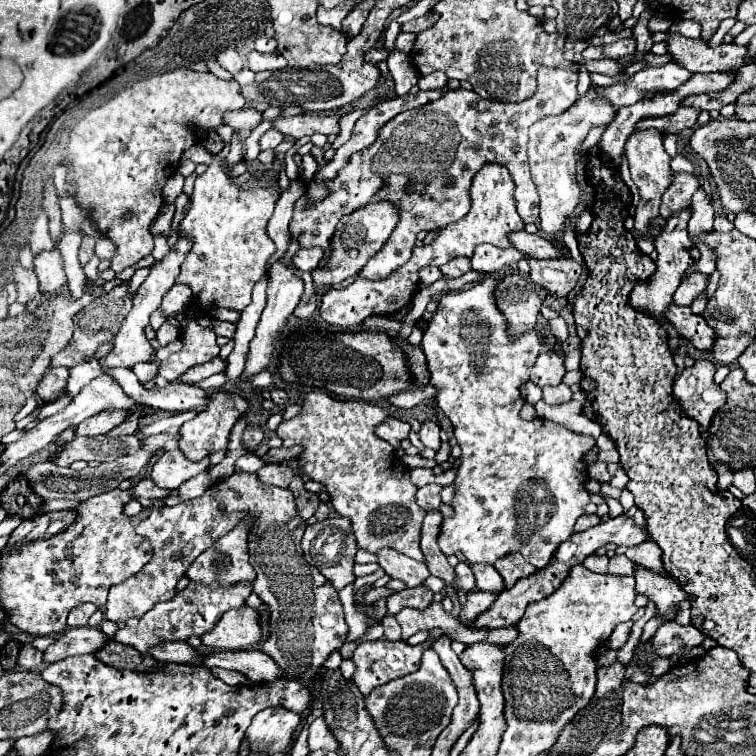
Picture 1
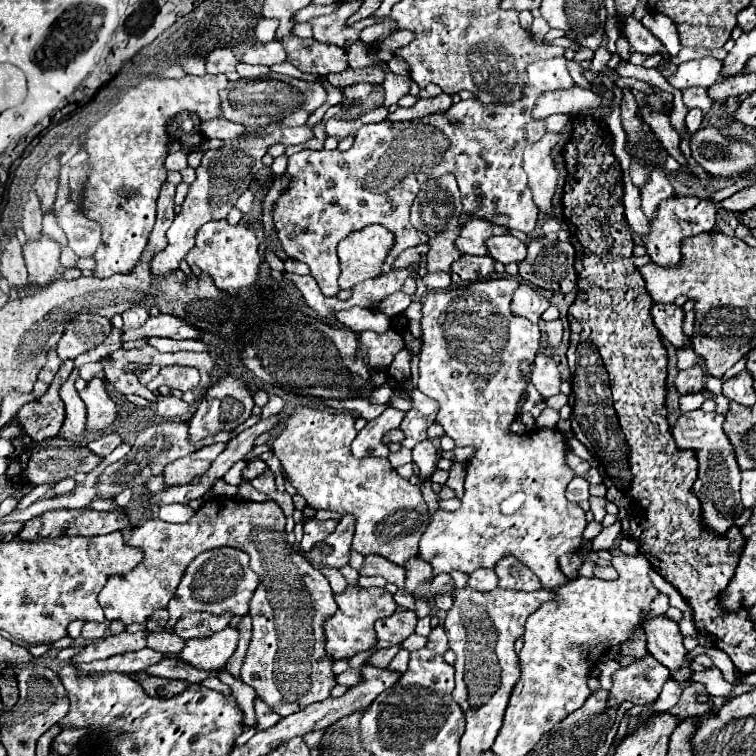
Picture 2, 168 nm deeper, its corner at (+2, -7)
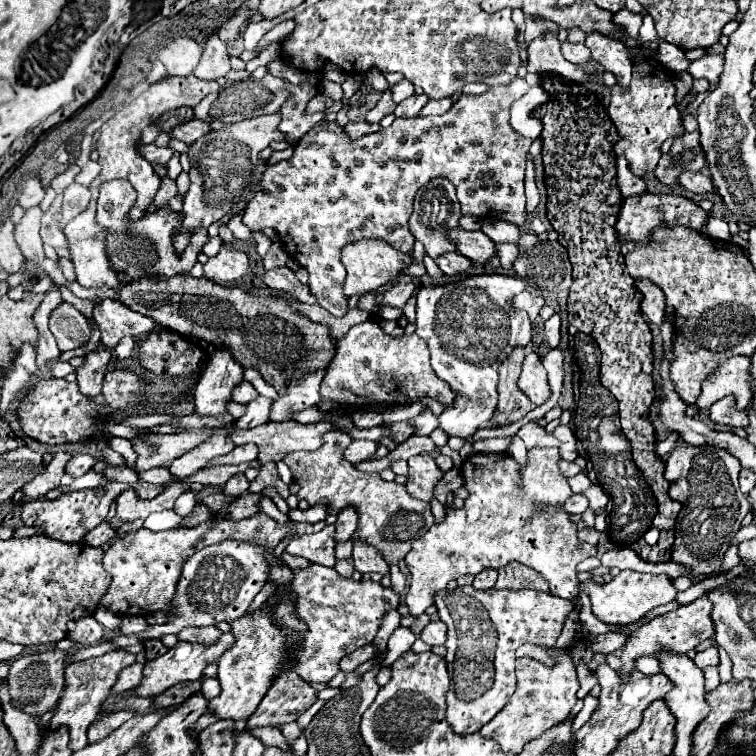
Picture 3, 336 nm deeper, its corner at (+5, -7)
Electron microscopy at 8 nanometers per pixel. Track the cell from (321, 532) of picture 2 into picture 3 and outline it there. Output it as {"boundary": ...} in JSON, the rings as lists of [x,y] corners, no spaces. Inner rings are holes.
{"boundary":[[[327,524],[317,534],[293,536],[289,540],[289,544],[285,546],[285,552],[293,554],[293,556],[301,556],[301,558],[305,558],[309,562],[333,568],[335,562],[337,562],[335,552],[333,552],[333,546],[335,546],[335,538],[333,536],[335,536],[335,526]]]}

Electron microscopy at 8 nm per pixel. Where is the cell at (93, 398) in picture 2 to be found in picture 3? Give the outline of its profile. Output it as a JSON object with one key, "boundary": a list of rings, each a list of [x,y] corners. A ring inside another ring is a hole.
{"boundary":[[[107,350],[89,352],[85,356],[85,364],[75,370],[81,394],[93,396],[93,398],[101,394],[101,386],[103,386],[103,378],[105,378],[109,360],[111,360],[111,352]]]}

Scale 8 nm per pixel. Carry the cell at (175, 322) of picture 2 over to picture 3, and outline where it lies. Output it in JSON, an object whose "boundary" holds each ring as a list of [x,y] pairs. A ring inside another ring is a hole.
{"boundary":[[[101,298],[93,306],[93,320],[97,322],[101,330],[101,344],[105,348],[115,348],[117,342],[123,336],[147,336],[151,330],[155,330],[155,322],[147,316],[141,316],[133,310],[129,310],[119,300]]]}

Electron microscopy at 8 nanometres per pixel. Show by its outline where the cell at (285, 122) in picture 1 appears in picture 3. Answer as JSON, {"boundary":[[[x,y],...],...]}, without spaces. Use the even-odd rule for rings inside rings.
{"boundary":[[[279,114],[269,116],[253,116],[241,122],[223,124],[213,122],[211,130],[197,142],[189,146],[189,178],[191,188],[187,196],[183,198],[183,226],[177,236],[173,236],[173,244],[177,252],[183,252],[189,244],[189,232],[195,228],[209,228],[213,222],[223,218],[237,202],[251,198],[251,182],[253,182],[253,170],[257,166],[257,156],[263,148],[269,146],[273,140],[283,140],[281,132],[277,130],[281,122]]]}

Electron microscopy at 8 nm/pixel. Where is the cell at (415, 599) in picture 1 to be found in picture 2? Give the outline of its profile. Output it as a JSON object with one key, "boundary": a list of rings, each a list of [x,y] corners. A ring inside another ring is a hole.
{"boundary":[[[398,610],[392,616],[376,620],[376,636],[378,644],[376,648],[388,648],[392,644],[404,642],[410,634],[414,634],[418,616],[414,610]]]}

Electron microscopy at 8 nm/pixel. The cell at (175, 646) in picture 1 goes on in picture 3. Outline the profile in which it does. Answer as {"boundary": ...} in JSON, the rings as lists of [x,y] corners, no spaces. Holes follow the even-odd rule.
{"boundary":[[[113,650],[113,652],[107,652],[99,658],[71,662],[65,668],[65,688],[63,688],[63,694],[59,698],[59,704],[57,704],[57,710],[53,716],[53,728],[57,728],[57,724],[69,726],[69,730],[71,730],[69,742],[71,742],[73,752],[77,752],[89,744],[87,742],[87,728],[99,716],[101,704],[107,700],[105,696],[109,696],[109,688],[117,680],[117,672],[121,672],[121,668],[127,668],[133,662],[135,662],[133,654],[129,654],[125,650]]]}

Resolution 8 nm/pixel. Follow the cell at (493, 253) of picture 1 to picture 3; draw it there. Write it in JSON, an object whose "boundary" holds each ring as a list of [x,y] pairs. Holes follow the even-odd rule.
{"boundary":[[[449,252],[437,258],[437,266],[445,276],[459,276],[471,268],[471,260],[465,260],[465,256],[461,256],[459,252]]]}

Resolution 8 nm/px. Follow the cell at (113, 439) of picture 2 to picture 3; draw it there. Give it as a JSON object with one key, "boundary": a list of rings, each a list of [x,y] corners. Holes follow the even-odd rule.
{"boundary":[[[77,454],[69,460],[69,464],[65,464],[65,474],[73,476],[73,478],[79,478],[85,472],[89,472],[95,462],[97,462],[97,458],[89,456],[89,454]]]}

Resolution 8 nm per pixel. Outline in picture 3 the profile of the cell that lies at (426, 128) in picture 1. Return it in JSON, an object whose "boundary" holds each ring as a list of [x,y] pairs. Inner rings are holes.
{"boundary":[[[515,78],[509,86],[501,86],[501,88],[489,88],[485,94],[481,96],[471,96],[471,94],[461,94],[461,98],[451,106],[449,112],[441,114],[441,116],[417,116],[417,118],[395,118],[393,124],[387,128],[387,130],[381,130],[377,134],[369,134],[369,136],[363,136],[363,138],[357,138],[357,140],[351,140],[345,130],[337,124],[337,122],[329,122],[329,120],[321,120],[317,122],[307,134],[305,138],[301,138],[293,150],[293,156],[287,160],[287,162],[277,162],[277,164],[269,164],[261,176],[261,182],[259,182],[259,192],[253,196],[253,200],[247,204],[245,212],[243,212],[243,224],[249,228],[249,230],[263,230],[263,228],[273,228],[287,254],[291,258],[295,258],[307,272],[309,272],[309,290],[311,294],[317,298],[317,304],[323,306],[329,314],[333,316],[345,316],[347,314],[347,296],[343,294],[343,282],[345,282],[345,268],[341,268],[341,272],[337,272],[337,264],[341,264],[341,256],[337,256],[337,244],[351,244],[355,242],[355,232],[373,232],[373,238],[377,240],[383,240],[387,244],[403,244],[403,252],[411,252],[413,250],[413,234],[407,230],[407,220],[411,216],[411,210],[413,210],[413,198],[417,194],[417,190],[431,178],[437,178],[437,176],[443,176],[443,178],[449,178],[457,190],[457,198],[459,198],[459,204],[463,208],[463,214],[471,214],[471,216],[477,216],[477,218],[495,218],[495,220],[501,220],[505,214],[511,214],[511,224],[515,226],[523,226],[525,224],[525,192],[523,192],[523,176],[525,176],[525,158],[527,158],[527,150],[531,146],[531,140],[521,140],[511,124],[509,124],[509,108],[513,104],[513,100],[521,98],[525,92],[529,90],[529,84],[523,80],[523,78]]]}

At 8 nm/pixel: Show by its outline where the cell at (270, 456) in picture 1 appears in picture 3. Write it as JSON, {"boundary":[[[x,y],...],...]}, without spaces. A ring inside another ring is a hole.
{"boundary":[[[235,474],[223,486],[223,494],[229,498],[237,498],[237,496],[243,496],[247,492],[247,488],[249,488],[249,480],[243,474]]]}

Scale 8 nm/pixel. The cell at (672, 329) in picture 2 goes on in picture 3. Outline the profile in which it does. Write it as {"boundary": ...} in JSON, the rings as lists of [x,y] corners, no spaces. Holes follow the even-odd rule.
{"boundary":[[[637,280],[635,286],[643,294],[643,298],[641,298],[643,316],[649,322],[661,326],[661,322],[663,322],[663,310],[665,310],[665,298],[663,298],[661,288],[657,284],[653,284],[651,280]]]}

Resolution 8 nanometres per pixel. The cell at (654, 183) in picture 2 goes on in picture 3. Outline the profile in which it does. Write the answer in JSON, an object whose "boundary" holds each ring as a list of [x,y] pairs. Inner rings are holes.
{"boundary":[[[623,156],[617,158],[617,186],[619,186],[621,194],[623,194],[623,198],[645,192],[643,178],[637,178],[637,176],[633,176],[633,172],[629,172],[627,160]]]}

